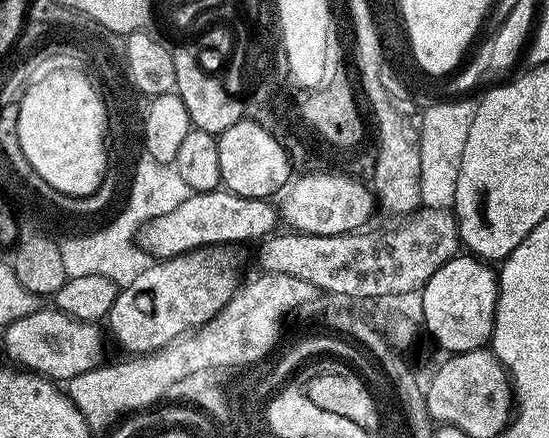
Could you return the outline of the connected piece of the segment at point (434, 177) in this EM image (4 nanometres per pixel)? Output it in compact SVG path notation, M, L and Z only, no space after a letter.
M470 97L452 99L430 106L418 123L418 153L420 155L420 186L422 201L427 208L445 208L454 203L457 189L458 170L461 167L462 152L469 135L470 123L477 113L479 102Z

